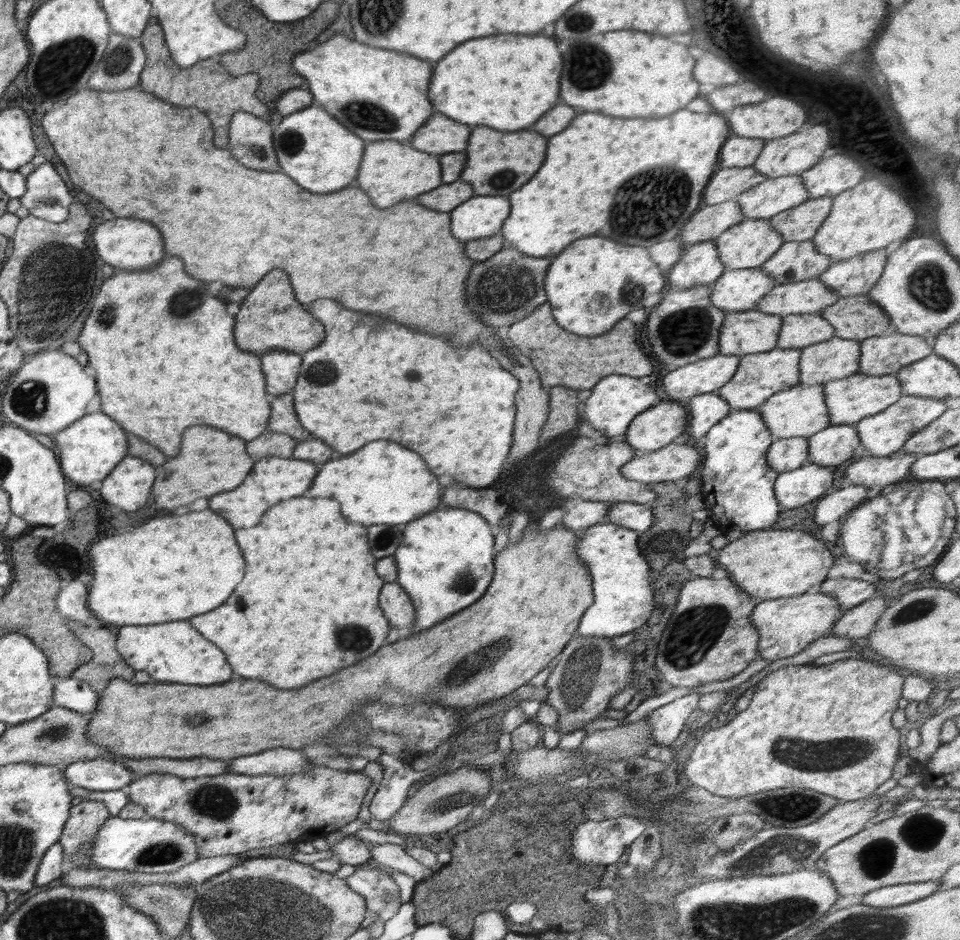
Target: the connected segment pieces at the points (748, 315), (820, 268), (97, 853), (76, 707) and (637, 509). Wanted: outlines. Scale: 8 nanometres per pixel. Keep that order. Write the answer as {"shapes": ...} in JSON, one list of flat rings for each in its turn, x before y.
{"shapes":[[[756,308,738,312,728,311,726,316,724,316,724,322,720,329,719,354,743,357,744,355,774,349,777,346,782,320,783,317,780,315,762,313]],[[811,240,785,242,760,269,776,279,776,284,790,284,821,275,833,260,816,250]],[[111,817,102,824,92,846,92,868,109,868,146,874,176,872,182,866,200,859,196,835,172,821,146,817,123,819]],[[73,676,56,679,54,685,55,705,74,710,74,712,94,715,98,697,100,697,99,693,88,683,79,681]],[[616,503,610,508,605,522,618,524,638,534,649,530,655,522,651,504]]]}

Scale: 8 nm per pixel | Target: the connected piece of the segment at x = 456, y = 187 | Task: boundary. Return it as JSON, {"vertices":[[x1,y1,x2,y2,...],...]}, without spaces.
{"vertices":[[456,180,436,188,434,192,426,192,426,194,418,196,418,204,426,206,426,208,432,208,432,210,438,210,438,212,450,212,472,196,474,196,472,186]]}

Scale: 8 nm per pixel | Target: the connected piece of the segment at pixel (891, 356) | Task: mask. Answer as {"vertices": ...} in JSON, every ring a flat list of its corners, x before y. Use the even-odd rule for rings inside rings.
{"vertices":[[898,332,872,336,859,343,861,354,857,372,866,375,894,375,906,365,933,353,931,341]]}

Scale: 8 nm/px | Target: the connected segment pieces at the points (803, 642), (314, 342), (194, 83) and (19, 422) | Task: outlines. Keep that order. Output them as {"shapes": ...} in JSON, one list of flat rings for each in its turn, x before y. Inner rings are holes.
{"shapes":[[[808,591,801,595,780,597,757,603,750,614,751,622,758,630,758,658,770,662,778,658,790,658,810,646,814,640,827,637,834,624,845,614,840,601,830,593]],[[282,270,268,272,252,288,248,298,242,302,240,312,236,314,235,324,236,346,259,356,274,350,302,354,310,348,316,348,326,336,324,326,310,312,306,312,302,304,296,302,290,280]],[[154,15,139,40,142,44,146,44,145,54,148,56,146,72,141,73,141,89,173,105,194,107,204,112,212,120,212,126,214,126,214,132,216,132,214,144,218,148,228,146,228,138,226,138,229,130,228,122,232,120,232,115,236,111,249,112,261,118,266,118,270,114,268,107,262,104,255,95,256,89,260,86,260,77,256,73,238,77,230,75,220,64,221,57,217,55,199,61,197,65,191,68,182,69,178,67,166,46,163,28,154,18]],[[46,349,32,355,30,362,22,365,10,380,2,392,2,414,7,423,30,432,56,434,86,414,86,406,96,392,96,380,86,374,82,364,60,349]]]}

